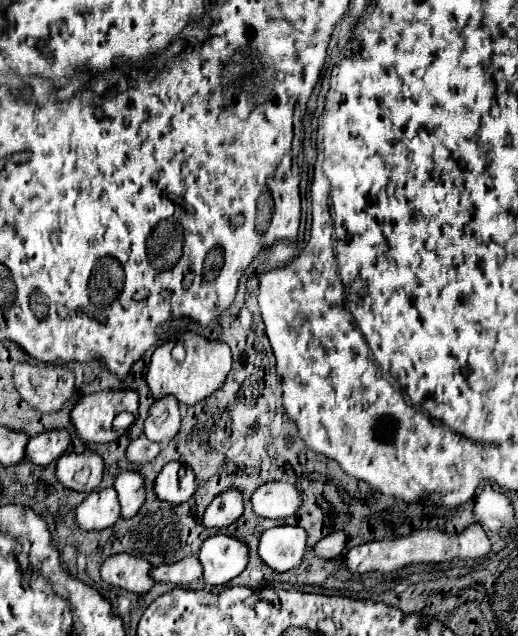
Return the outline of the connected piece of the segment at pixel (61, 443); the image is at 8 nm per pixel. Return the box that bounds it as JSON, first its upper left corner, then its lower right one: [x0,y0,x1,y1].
[24,430,70,468]

